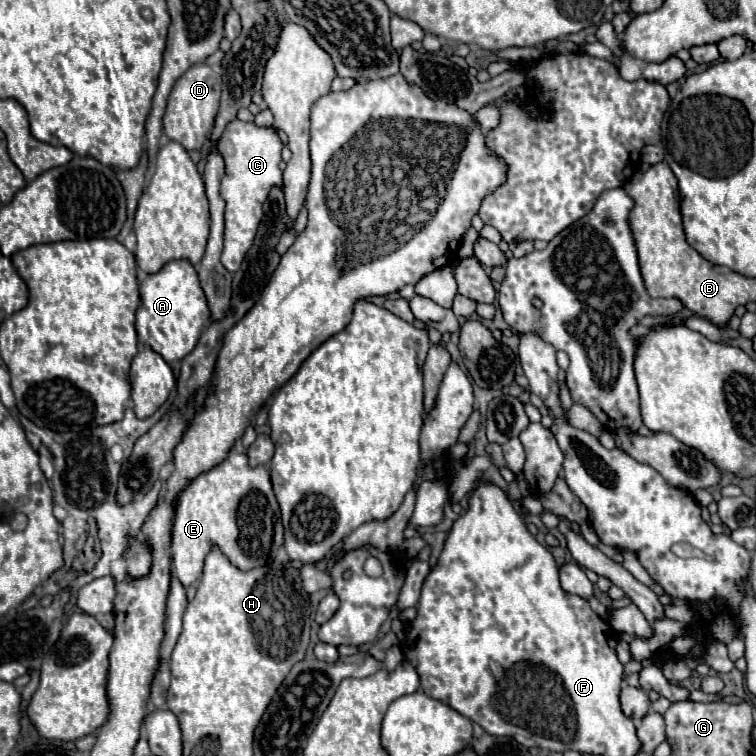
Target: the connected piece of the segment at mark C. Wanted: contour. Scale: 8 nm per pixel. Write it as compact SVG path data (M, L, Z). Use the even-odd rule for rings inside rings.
M234 119L216 141L216 149L226 165L220 183L220 195L226 201L222 265L230 273L236 273L246 251L252 247L258 221L262 219L262 205L270 189L282 187L282 171L278 167L282 159L282 141L274 127L258 127L256 123L244 123L240 119Z

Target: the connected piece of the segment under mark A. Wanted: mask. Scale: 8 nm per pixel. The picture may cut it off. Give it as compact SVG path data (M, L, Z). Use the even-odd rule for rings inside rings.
M188 259L168 261L158 273L146 275L140 283L140 307L136 311L136 331L140 343L160 353L168 363L182 359L196 347L202 329L210 323L210 309L198 273Z

